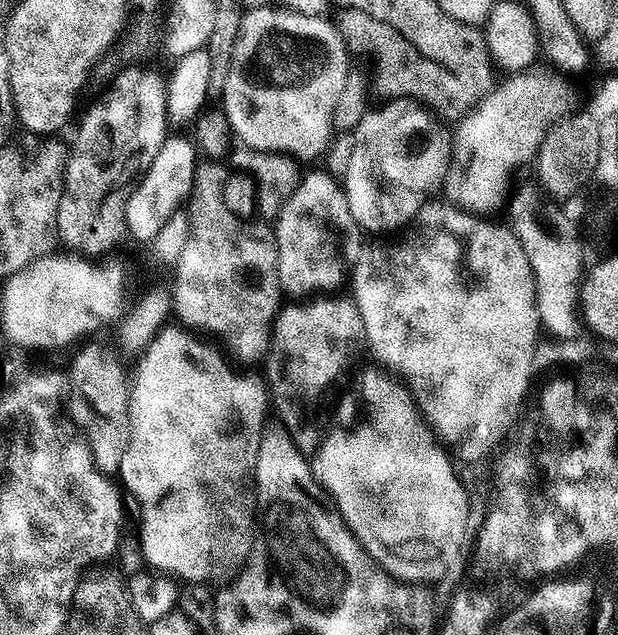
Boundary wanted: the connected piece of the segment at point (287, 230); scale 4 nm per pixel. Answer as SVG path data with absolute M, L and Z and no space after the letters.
M305 171L300 178L299 186L290 194L290 198L282 206L282 210L274 221L276 234L276 253L278 254L278 278L280 287L292 298L312 298L317 294L332 294L340 283L346 280L346 264L340 257L340 244L336 236L343 232L353 231L357 227L350 214L348 199L344 193L341 181L336 180L328 172Z

